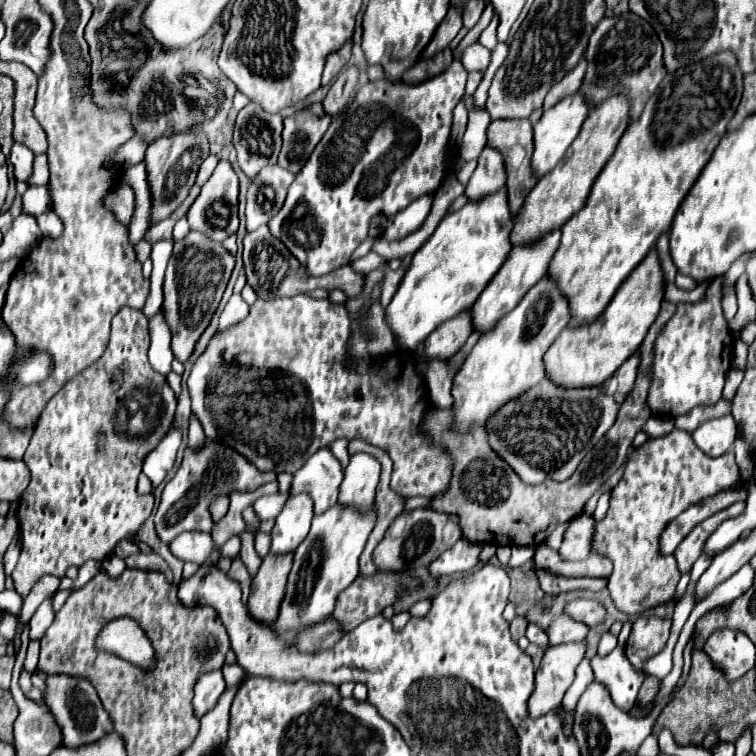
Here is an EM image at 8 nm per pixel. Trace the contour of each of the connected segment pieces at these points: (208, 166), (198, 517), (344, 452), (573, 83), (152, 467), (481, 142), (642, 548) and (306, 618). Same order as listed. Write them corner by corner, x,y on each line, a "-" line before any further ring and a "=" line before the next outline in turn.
210,154
204,162
202,162
202,166
200,166
200,172
198,172
198,178
196,178
196,184
198,186
202,186
208,178
210,178
210,174
214,172
214,168
216,168
216,164
218,164
218,156
216,154
=
206,440
202,450
186,448
182,466
178,468
176,476
164,486
164,492
162,492
162,498
160,498
156,516
154,516
156,534
162,542
168,544
182,532
190,532
190,530
210,532
212,530
212,518
210,518
208,506
216,496
228,494
232,490
254,492
262,484
268,484
274,480
276,480
274,472
260,472
244,456
240,456
236,450
232,450
224,444
=
336,440
336,442
332,442
328,448
332,448
332,452
334,452
334,456
342,462
342,466
346,466
348,464
348,440
=
582,58
580,64
578,64
574,70
570,70
560,82
556,82
556,84
550,88
550,92
546,94
546,100
544,100
544,110
552,108
552,106
554,106
558,100
562,100
564,96
576,94
578,88
580,88
580,82
584,80
584,70
586,70
586,62
584,62
584,58
=
170,428
170,432
160,440
160,444
146,456
142,472
148,476
152,486
158,486
174,466
180,442
182,442
180,428
=
464,96
464,100
466,100
468,112
470,112
470,120
468,120
466,134
462,138
460,156
468,162
468,160
476,160
480,156
480,152
484,150
484,146
486,146
486,130
488,130
488,124
490,124
492,118
490,118
488,112
476,110
472,106
472,98
470,96
=
672,430
666,436
646,440
632,452
620,482
612,488
608,516
596,524
591,546
591,553
606,554
613,562
607,588
621,612
642,614
674,598
680,572
672,556
660,556
658,552
662,530
688,506
738,484
740,476
732,450
720,458
708,458
684,430
=
336,504
324,514
314,516
310,534
294,552
294,566
288,576
286,596
280,606
280,616
274,622
274,628
280,638
292,644
294,640
292,630
296,632
298,626
318,624
330,618
338,594
344,588
348,588
360,574
358,560
374,524
376,524
376,506
370,506
366,512
360,512
352,506
348,508

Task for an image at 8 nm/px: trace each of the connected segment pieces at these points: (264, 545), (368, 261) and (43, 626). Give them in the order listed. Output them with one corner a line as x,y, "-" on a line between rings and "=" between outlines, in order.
256,532
256,552
260,558
264,558
270,552
270,534
264,532
=
370,252
370,254
366,254
364,258
356,260
356,262
352,264
352,268
354,268
356,272
360,272
360,274
368,274
368,272
372,272
372,270
380,268
380,264
382,264
382,262
384,262
384,260
382,260
378,254
=
50,598
44,600
44,602
38,606
38,610
34,612
32,620
28,622
28,626
30,626
30,640
42,640
44,632
46,632
48,626
52,624
52,620
54,620
54,612
52,612
50,602
52,602

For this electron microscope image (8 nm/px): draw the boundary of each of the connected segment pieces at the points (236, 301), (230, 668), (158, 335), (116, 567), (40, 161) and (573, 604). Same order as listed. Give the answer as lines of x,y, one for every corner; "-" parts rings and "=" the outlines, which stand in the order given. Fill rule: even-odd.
234,294
234,296
228,300
228,304
226,304
226,308
224,308
222,316
220,316
219,330
222,331
230,328
232,324
239,323
247,315
248,304
242,300
242,296
=
224,664
222,674
224,674
224,680
226,680
226,686
236,686
246,678
246,672
238,664
=
160,308
158,314
150,318
150,350
148,350
150,366
158,372
168,376
172,372
172,360
174,354
170,350
170,328
164,316
164,310
=
114,554
102,561
102,567
109,576
114,578
120,576
127,568
124,560
=
40,154
34,158
34,170
32,176
28,178
28,186
42,186
48,182
48,162
46,162
46,154
=
570,600
564,606
564,614
570,616
576,622
584,622
586,626
596,626
598,622
602,622
602,618
606,616
606,610
602,608
602,604
594,602
594,600

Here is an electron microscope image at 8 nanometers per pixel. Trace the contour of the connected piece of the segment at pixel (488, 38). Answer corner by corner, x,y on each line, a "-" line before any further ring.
492,20
490,26
482,32
482,36
480,36
480,44
486,46
488,50
494,50
494,48
496,48
496,20

